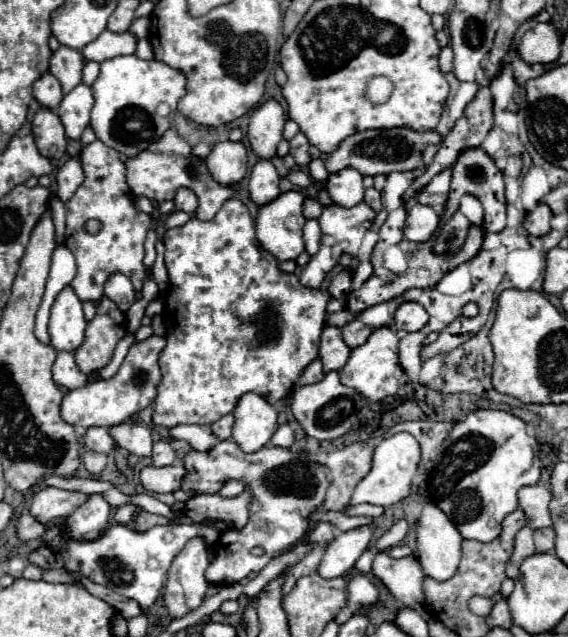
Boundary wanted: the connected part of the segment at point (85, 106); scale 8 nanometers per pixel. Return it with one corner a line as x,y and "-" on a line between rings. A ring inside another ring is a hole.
77,85
73,91
63,95
57,113
65,125
65,133
71,139
79,139
83,129
89,125
89,113
93,107
93,95
87,85

